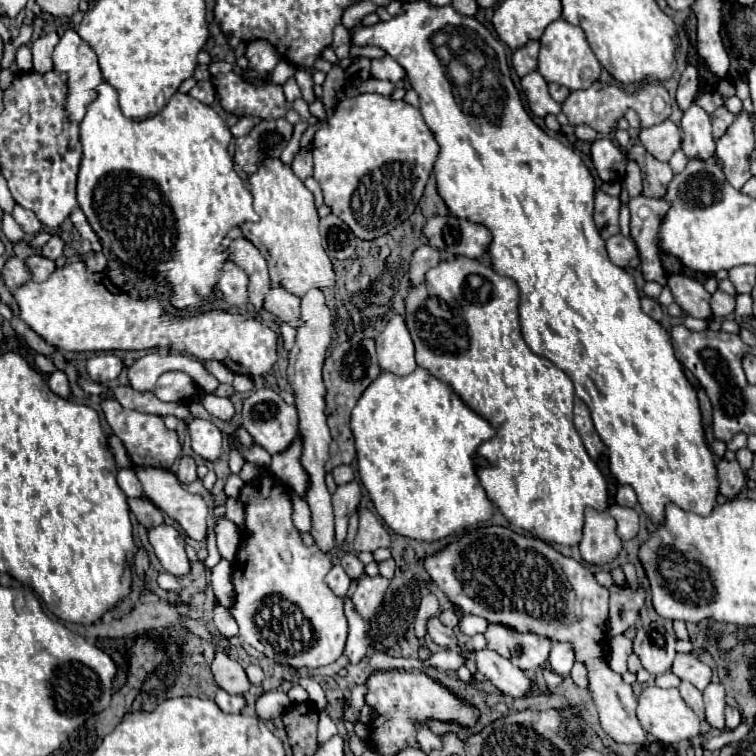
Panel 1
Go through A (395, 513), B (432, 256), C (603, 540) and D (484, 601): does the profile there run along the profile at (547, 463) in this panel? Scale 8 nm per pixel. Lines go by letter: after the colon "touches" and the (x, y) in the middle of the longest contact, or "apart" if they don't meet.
A: touches (482, 417)
B: touches (426, 272)
C: touches (584, 520)
D: touches (541, 539)

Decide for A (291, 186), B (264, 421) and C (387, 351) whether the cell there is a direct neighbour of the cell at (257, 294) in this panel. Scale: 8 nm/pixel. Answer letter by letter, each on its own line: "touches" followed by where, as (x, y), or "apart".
A: touches (261, 254)
B: apart
C: apart

